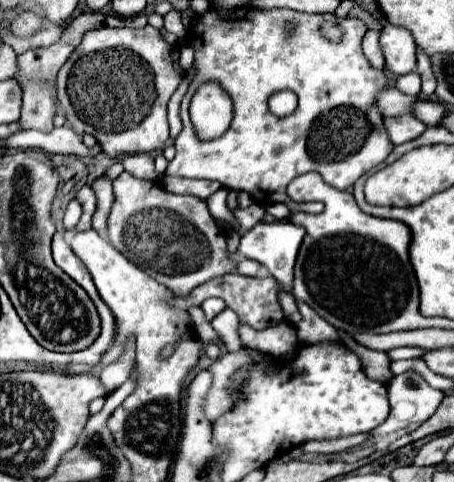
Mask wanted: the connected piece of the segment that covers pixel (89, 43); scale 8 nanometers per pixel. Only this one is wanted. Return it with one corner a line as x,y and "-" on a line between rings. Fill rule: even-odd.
101,27
87,31
81,45
59,69
57,97
65,109
65,117
71,129
79,135
91,133
107,155
123,157
129,153
153,153
161,151
169,139
167,101
175,93
183,75
185,71
179,65
179,47
169,45
155,27

